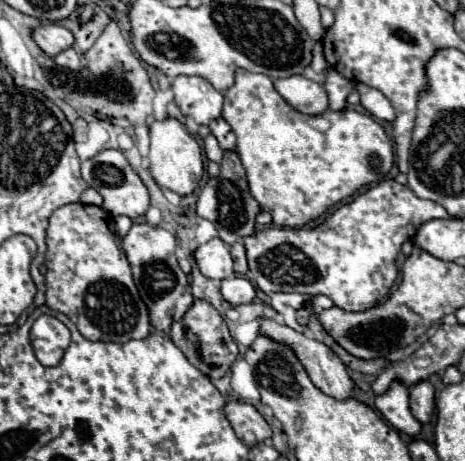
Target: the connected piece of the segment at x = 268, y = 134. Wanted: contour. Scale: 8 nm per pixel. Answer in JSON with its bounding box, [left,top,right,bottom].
[222,70,394,228]

